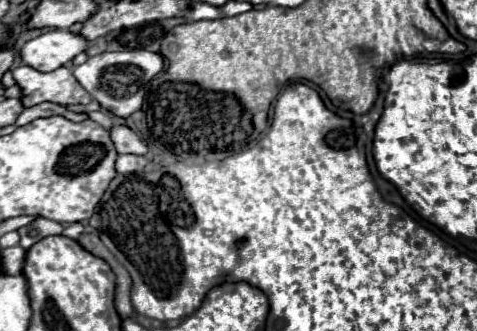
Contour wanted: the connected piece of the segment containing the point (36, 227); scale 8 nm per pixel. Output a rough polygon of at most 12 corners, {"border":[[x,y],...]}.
{"border":[[44,217],[18,229],[20,247],[30,249],[48,235],[62,235],[62,225]]}

